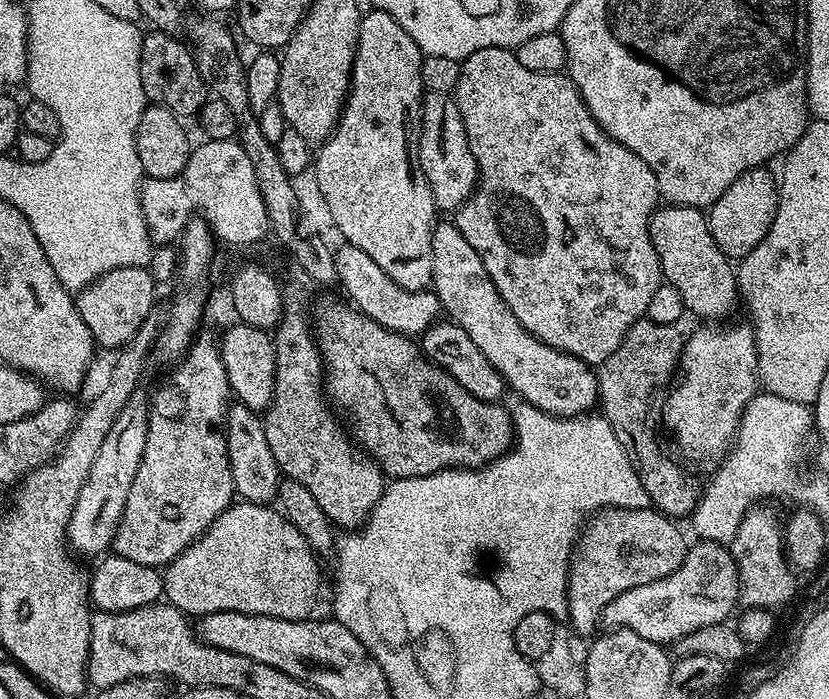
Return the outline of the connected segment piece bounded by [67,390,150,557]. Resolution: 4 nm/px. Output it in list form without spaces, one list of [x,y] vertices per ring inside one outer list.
[[[140,390],[126,402],[126,406],[122,406],[122,414],[114,418],[114,426],[110,426],[110,434],[106,434],[102,450],[98,450],[98,458],[94,458],[94,466],[90,466],[86,482],[82,482],[82,490],[78,490],[78,502],[74,502],[74,514],[68,523],[67,543],[77,557],[99,557],[113,547],[120,519],[124,517],[130,486],[134,486],[134,474],[138,474],[142,454],[148,445],[149,407],[149,397],[143,396]]]

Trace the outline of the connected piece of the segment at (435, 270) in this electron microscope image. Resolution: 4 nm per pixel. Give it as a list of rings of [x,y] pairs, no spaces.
[[[437,223],[432,230],[432,283],[431,291],[440,299],[441,309],[452,323],[462,326],[474,341],[474,346],[490,358],[504,378],[504,383],[520,395],[519,399],[538,410],[555,416],[583,416],[598,404],[598,376],[578,358],[534,338],[514,318],[510,306],[498,294],[478,250],[462,238],[455,223]]]

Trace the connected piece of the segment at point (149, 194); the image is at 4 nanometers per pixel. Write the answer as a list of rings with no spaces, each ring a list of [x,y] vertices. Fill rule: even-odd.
[[[236,138],[230,140],[205,139],[204,144],[196,144],[186,166],[174,178],[148,178],[140,186],[140,205],[144,221],[148,227],[148,239],[153,245],[171,245],[179,237],[189,220],[197,214],[212,228],[217,241],[228,244],[256,244],[269,231],[266,206],[263,204],[262,191],[255,178],[254,166]]]

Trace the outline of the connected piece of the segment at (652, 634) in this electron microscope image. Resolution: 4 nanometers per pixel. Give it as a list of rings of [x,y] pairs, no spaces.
[[[700,540],[685,551],[682,566],[672,574],[618,594],[601,612],[601,623],[634,630],[661,646],[674,644],[702,626],[725,623],[739,603],[739,592],[740,579],[731,551],[723,544]]]

